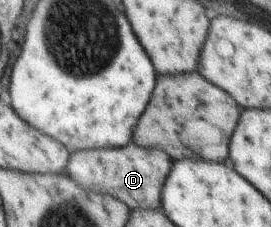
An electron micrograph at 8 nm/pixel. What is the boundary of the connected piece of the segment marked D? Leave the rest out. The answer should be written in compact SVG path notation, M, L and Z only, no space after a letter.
M131 142L125 147L91 148L71 151L66 172L77 186L95 192L109 192L121 198L131 209L159 209L159 194L165 178L169 178L169 156L161 150L143 147Z

